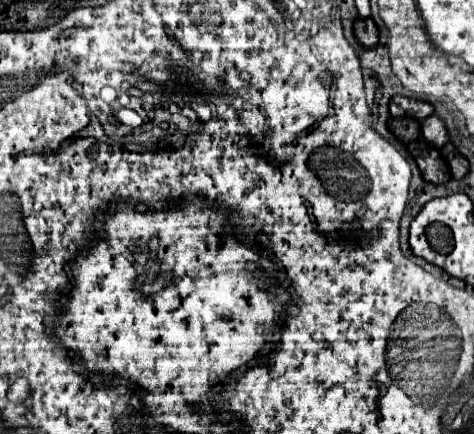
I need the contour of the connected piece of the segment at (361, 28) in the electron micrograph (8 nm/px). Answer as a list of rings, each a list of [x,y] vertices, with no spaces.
[[[371,17],[357,19],[355,25],[353,25],[353,31],[355,31],[357,41],[367,49],[373,49],[377,45],[377,41],[379,41],[379,33],[377,33],[377,27],[375,27]]]

